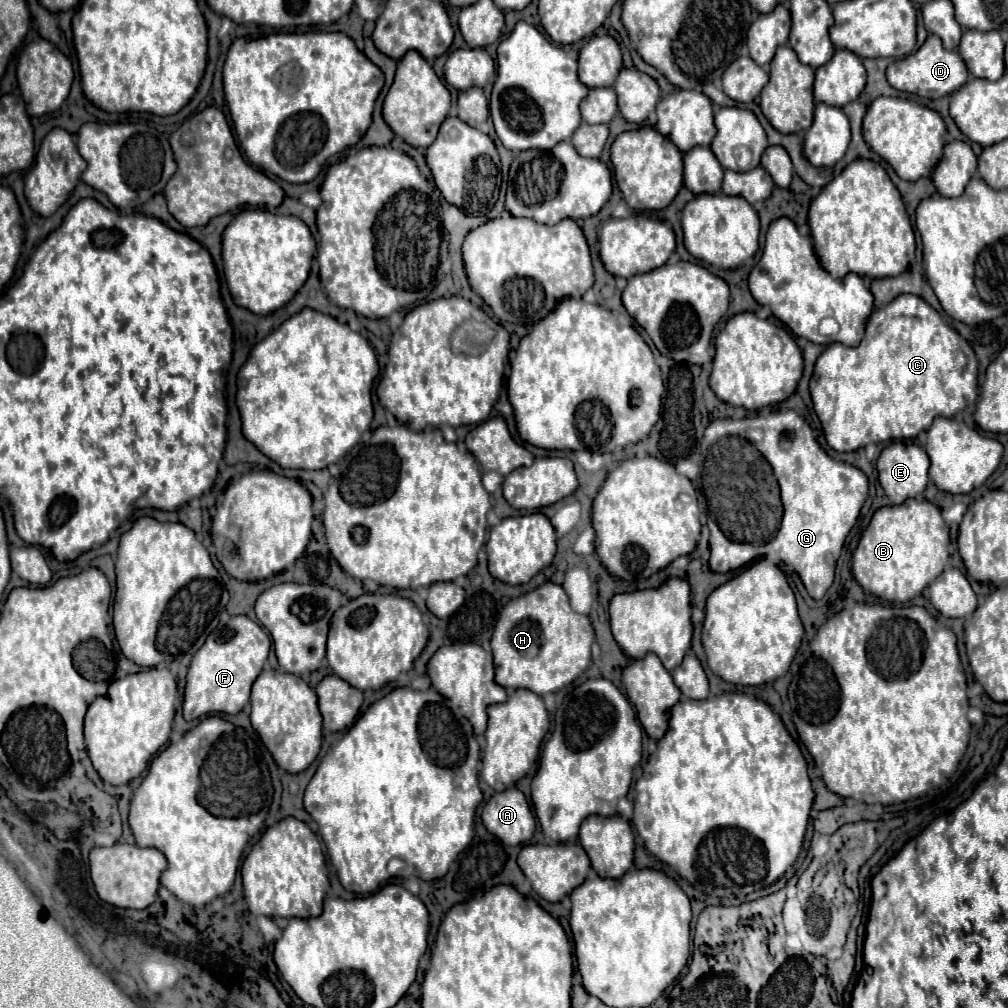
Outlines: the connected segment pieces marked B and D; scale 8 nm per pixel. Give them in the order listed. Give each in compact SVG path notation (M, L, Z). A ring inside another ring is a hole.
M906 500L900 506L886 506L876 510L870 526L862 532L852 556L852 574L864 590L882 600L908 602L940 576L950 558L948 542L948 526L938 506L928 500Z
M928 34L926 42L912 52L910 56L892 62L886 68L886 78L888 84L900 92L908 92L908 94L916 94L920 98L928 98L928 100L936 100L942 96L948 96L952 92L956 92L958 88L962 88L968 80L968 70L964 60L960 60L960 54L956 50L944 50L942 40L934 34Z

